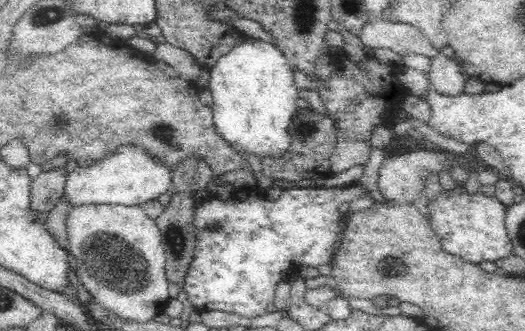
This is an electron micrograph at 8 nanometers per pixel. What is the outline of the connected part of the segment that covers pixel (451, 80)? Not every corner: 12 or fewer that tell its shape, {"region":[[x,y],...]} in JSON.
{"region":[[438,49],[430,59],[431,85],[454,96],[465,89],[462,66]]}

